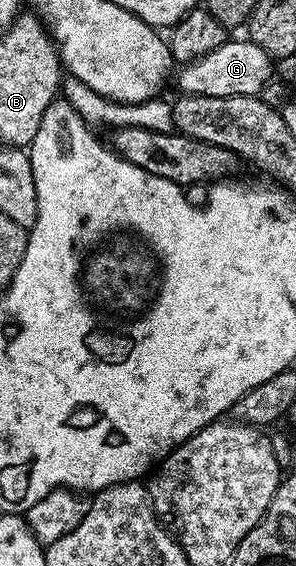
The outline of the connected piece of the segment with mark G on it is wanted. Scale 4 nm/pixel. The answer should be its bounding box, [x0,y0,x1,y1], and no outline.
[176,38,271,96]

